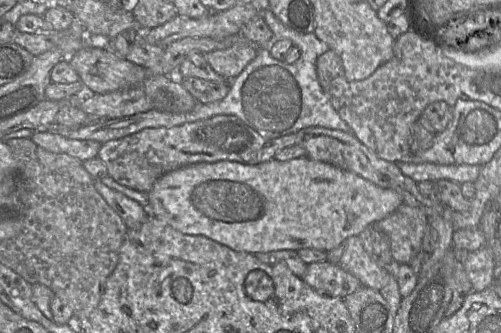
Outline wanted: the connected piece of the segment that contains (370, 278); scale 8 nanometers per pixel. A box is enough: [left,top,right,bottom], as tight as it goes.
[327,236,390,291]

